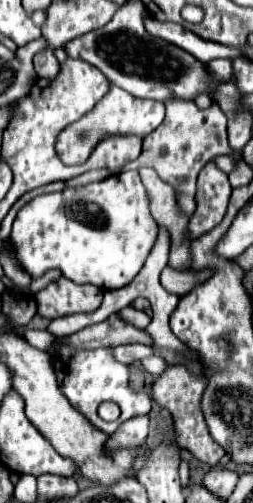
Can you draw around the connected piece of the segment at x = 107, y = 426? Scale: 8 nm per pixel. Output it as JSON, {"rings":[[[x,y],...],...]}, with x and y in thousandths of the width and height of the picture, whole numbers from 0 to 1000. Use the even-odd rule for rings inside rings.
{"rings":[[[237,686],[229,702],[206,710],[213,718],[213,738],[229,750],[237,777],[261,785],[261,793],[324,821],[348,829],[364,845],[379,845],[411,861],[451,861],[490,837],[538,825],[577,825],[601,813],[601,789],[577,777],[577,765],[538,777],[522,773],[514,757],[514,726],[482,726],[451,714],[443,698],[348,698],[348,694],[300,694],[285,686]],[[403,797],[451,797],[474,813],[482,825],[451,841],[419,841],[387,829],[379,813]]]}

